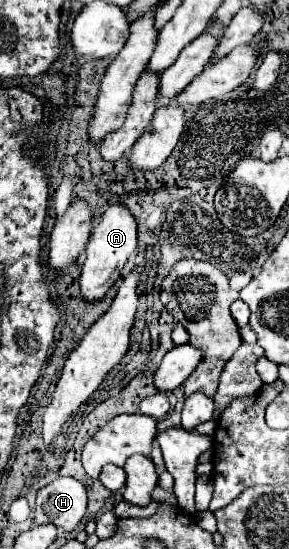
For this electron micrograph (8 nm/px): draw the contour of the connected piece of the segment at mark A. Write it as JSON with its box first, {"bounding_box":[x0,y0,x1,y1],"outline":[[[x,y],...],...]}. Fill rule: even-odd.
{"bounding_box":[79,205,137,305],"outline":[[[111,205],[101,219],[95,223],[95,229],[89,237],[87,243],[87,257],[81,267],[81,277],[79,277],[79,287],[81,287],[81,297],[89,303],[95,305],[103,301],[107,291],[113,287],[113,283],[121,277],[121,271],[129,257],[137,251],[137,223],[133,215],[121,207],[121,205]]]}

